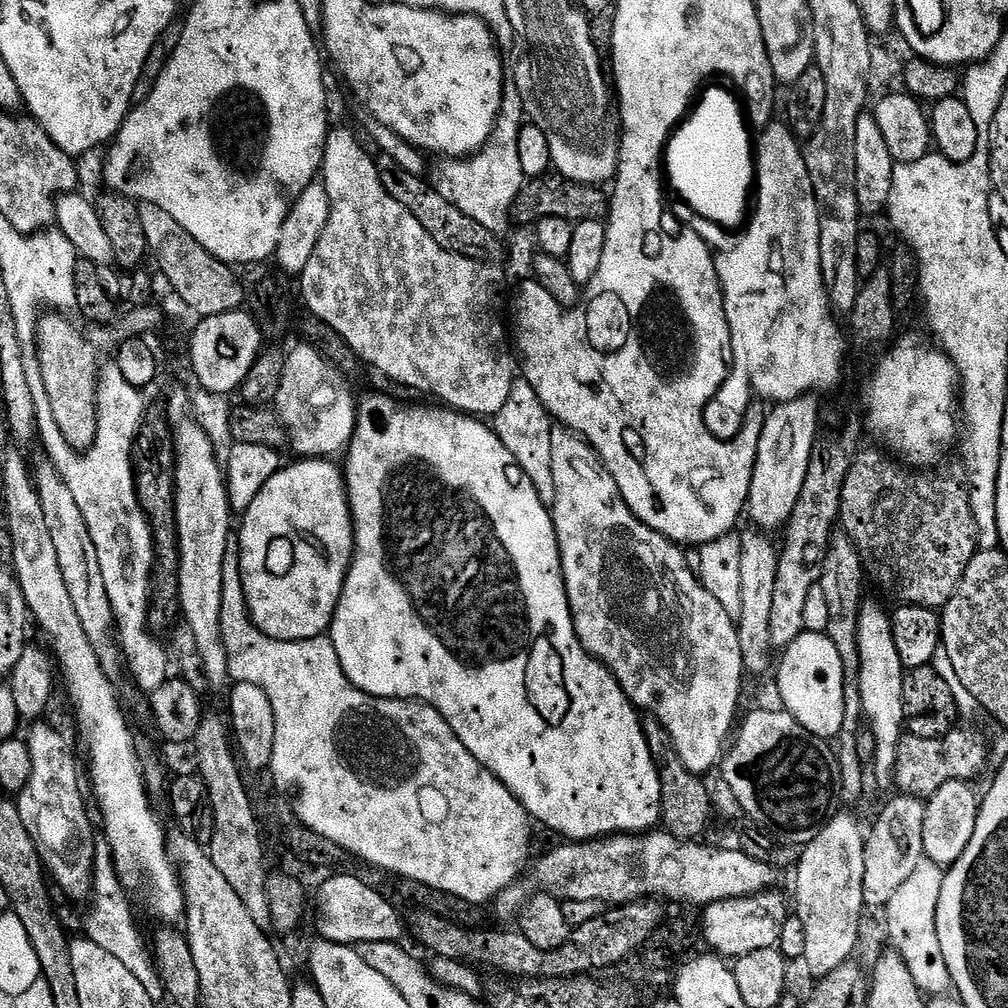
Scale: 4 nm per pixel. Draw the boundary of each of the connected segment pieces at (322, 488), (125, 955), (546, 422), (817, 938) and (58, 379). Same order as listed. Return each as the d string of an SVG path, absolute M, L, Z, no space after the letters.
M300 458L297 464L281 467L280 471L258 490L258 498L250 502L250 506L242 513L241 522L238 524L240 537L240 573L242 574L242 586L248 603L248 613L252 615L252 621L270 638L275 640L309 640L315 636L325 635L331 629L332 619L336 613L336 607L340 601L340 595L344 589L344 579L348 576L348 570L352 566L352 510L350 507L350 493L346 483L345 473L339 472L328 458Z
M104 848L97 851L94 861L94 875L92 878L92 890L90 901L92 900L92 909L88 912L88 917L84 920L84 928L87 939L98 942L102 950L107 950L113 958L118 958L138 982L146 989L146 994L157 1002L165 999L164 987L160 981L160 976L156 973L153 953L144 945L140 938L140 932L136 929L136 916L132 913L132 904L129 893L125 892L122 882L116 876L116 867L114 866L111 853Z
M523 378L517 379L510 390L510 398L506 398L506 406L502 406L502 410L496 412L494 431L502 446L506 446L510 454L514 454L526 478L534 482L538 498L542 498L542 502L549 506L554 502L554 469L550 459L550 438L553 427L554 421L544 409L544 404L538 398L534 386L530 386Z
M837 811L835 815L831 817L813 835L812 841L810 843L803 845L802 851L804 852L800 856L800 861L796 864L796 904L794 900L794 912L795 915L800 917L802 926L806 926L806 954L804 955L803 963L808 964L810 971L816 975L816 978L823 978L830 975L834 970L845 967L849 963L848 960L852 956L852 951L856 948L856 943L860 940L860 919L863 918L864 912L866 913L866 905L864 902L864 875L866 874L866 862L864 861L864 846L866 843L866 832L865 829L860 829L860 824L851 816L848 812Z
M64 314L41 315L36 321L36 349L42 383L50 398L50 411L62 432L62 438L81 454L96 440L99 426L97 416L97 381L102 364L96 361L96 348L67 320Z

